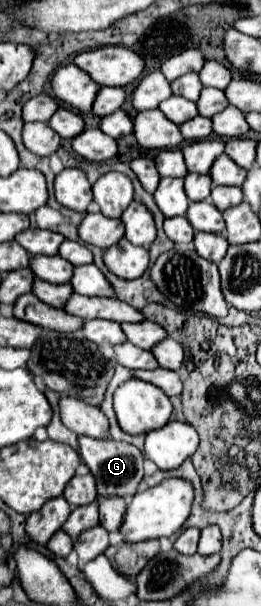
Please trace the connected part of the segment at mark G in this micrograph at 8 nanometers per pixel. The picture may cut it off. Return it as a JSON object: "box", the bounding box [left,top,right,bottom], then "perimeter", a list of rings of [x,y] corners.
{"box":[78,436,144,498],"perimeter":[[[78,436],[78,446],[80,446],[80,458],[90,468],[100,496],[130,498],[130,496],[136,494],[136,488],[138,488],[138,484],[144,476],[144,470],[142,470],[144,456],[134,444],[116,442],[116,440],[110,440],[110,438],[96,440],[96,438],[88,438],[88,436]]]}

